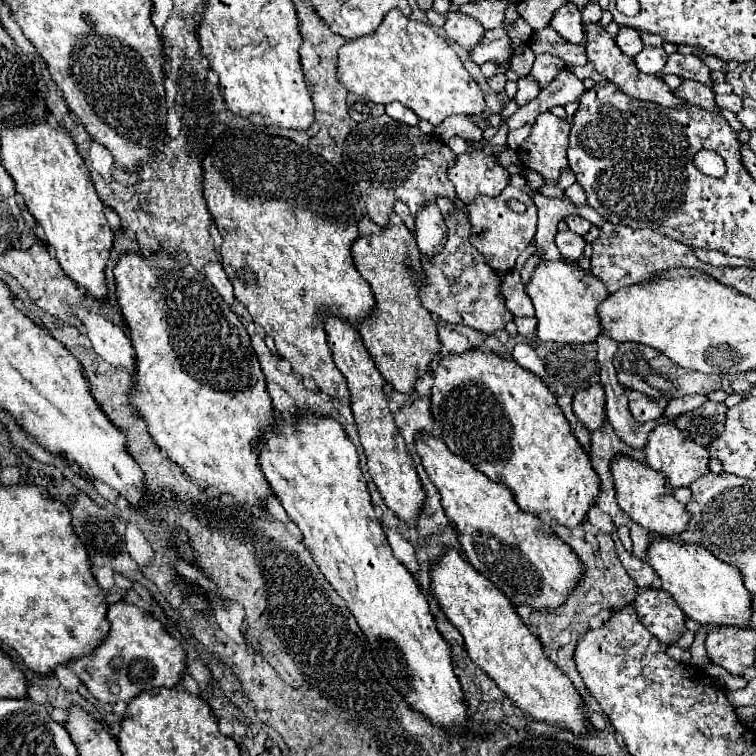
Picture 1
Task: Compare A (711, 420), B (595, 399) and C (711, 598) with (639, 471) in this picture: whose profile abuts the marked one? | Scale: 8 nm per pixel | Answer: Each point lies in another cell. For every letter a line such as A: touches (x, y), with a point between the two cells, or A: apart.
A: apart
B: apart
C: touches (666, 537)

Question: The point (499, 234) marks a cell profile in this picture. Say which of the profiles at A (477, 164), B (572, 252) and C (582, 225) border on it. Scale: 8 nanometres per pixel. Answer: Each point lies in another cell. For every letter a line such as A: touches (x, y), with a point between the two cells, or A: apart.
A: touches (488, 195)
B: apart
C: apart

